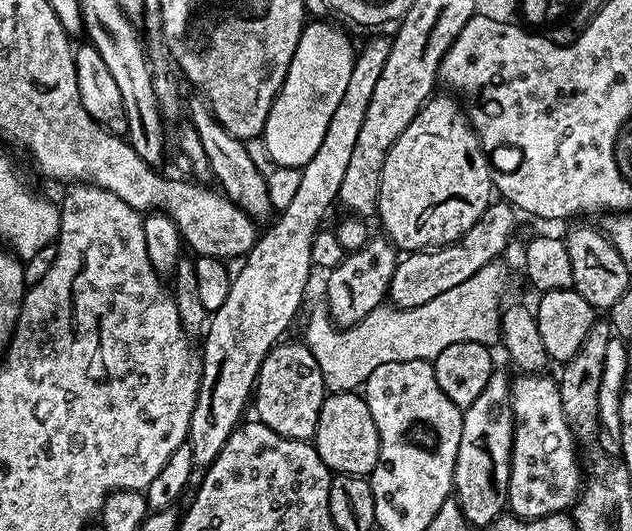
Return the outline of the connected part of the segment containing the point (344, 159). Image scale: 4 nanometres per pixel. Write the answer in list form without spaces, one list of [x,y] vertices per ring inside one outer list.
[[[384,37],[384,39],[370,39],[354,56],[354,64],[352,65],[352,77],[348,80],[348,86],[344,88],[344,98],[340,100],[340,105],[336,105],[336,113],[332,113],[332,121],[328,121],[328,133],[324,133],[324,141],[320,141],[320,149],[316,149],[316,153],[312,157],[312,161],[308,161],[308,165],[301,167],[300,185],[296,190],[296,194],[292,197],[292,201],[289,202],[288,207],[280,211],[278,220],[275,218],[273,222],[269,224],[270,228],[263,230],[259,234],[258,239],[252,245],[252,249],[241,260],[240,266],[242,268],[239,271],[233,272],[230,280],[230,288],[228,289],[228,298],[224,300],[224,305],[220,305],[220,309],[216,309],[212,312],[208,319],[208,326],[205,328],[204,336],[206,340],[200,343],[200,354],[202,357],[202,380],[200,381],[200,389],[198,390],[198,396],[196,397],[196,405],[192,411],[190,433],[188,438],[188,445],[192,449],[192,461],[195,468],[205,469],[209,467],[212,461],[216,461],[216,457],[220,453],[220,449],[224,449],[224,441],[228,441],[228,437],[234,434],[235,427],[239,423],[243,422],[244,416],[242,415],[252,403],[252,396],[254,394],[254,383],[258,380],[258,374],[260,373],[260,365],[264,361],[264,357],[269,353],[272,348],[280,342],[283,338],[282,335],[290,327],[290,322],[298,315],[298,310],[302,307],[302,298],[306,295],[306,286],[310,283],[310,271],[312,272],[312,237],[323,226],[322,223],[326,219],[326,214],[330,211],[330,206],[335,206],[338,203],[338,194],[340,193],[340,184],[344,181],[344,173],[348,169],[348,164],[352,158],[352,149],[356,145],[356,137],[360,133],[360,125],[364,125],[364,113],[368,113],[368,101],[372,101],[372,93],[376,90],[376,81],[380,81],[380,72],[384,70],[384,64],[388,61],[388,53],[390,52],[390,39]]]

